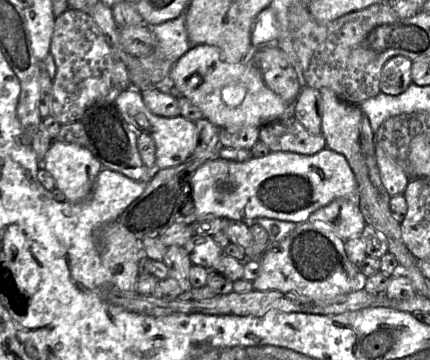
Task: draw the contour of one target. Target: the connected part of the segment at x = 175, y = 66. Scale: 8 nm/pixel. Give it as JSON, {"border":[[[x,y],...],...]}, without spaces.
{"border":[[[213,45],[192,46],[172,64],[168,78],[174,91],[191,100],[201,109],[204,117],[219,128],[261,127],[292,115],[292,105],[284,102],[280,96],[265,85],[260,70],[253,62],[245,62],[244,58],[242,62],[228,63],[222,58],[221,50]]]}

